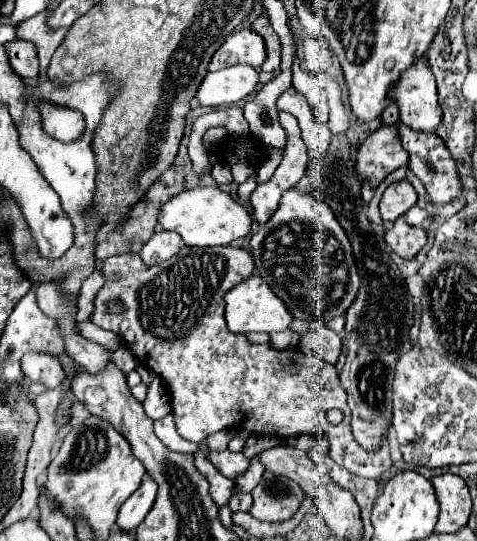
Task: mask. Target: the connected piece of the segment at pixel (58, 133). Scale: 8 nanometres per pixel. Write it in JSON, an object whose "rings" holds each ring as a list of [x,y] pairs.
{"rings":[[[41,104],[39,106],[41,116],[43,116],[43,128],[57,140],[77,140],[83,132],[85,120],[81,118],[81,112],[71,110],[71,108],[61,108],[53,104]]]}

